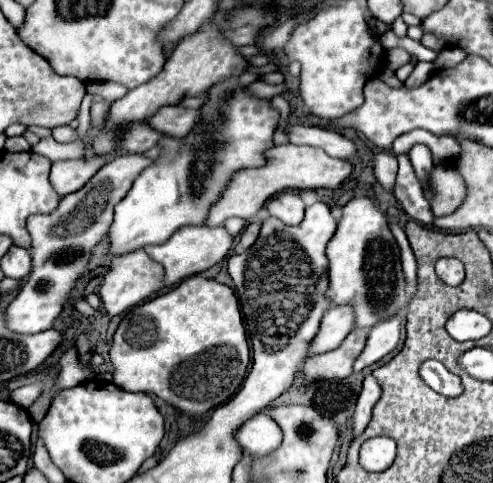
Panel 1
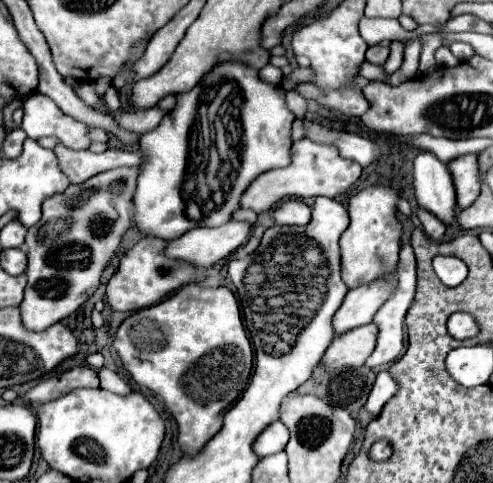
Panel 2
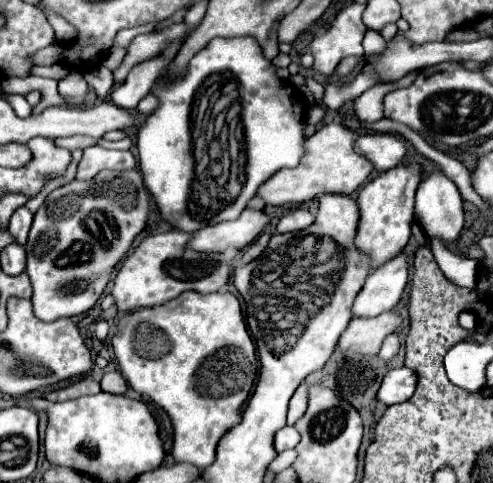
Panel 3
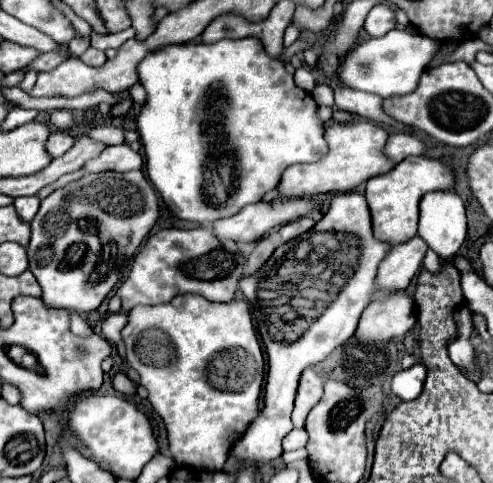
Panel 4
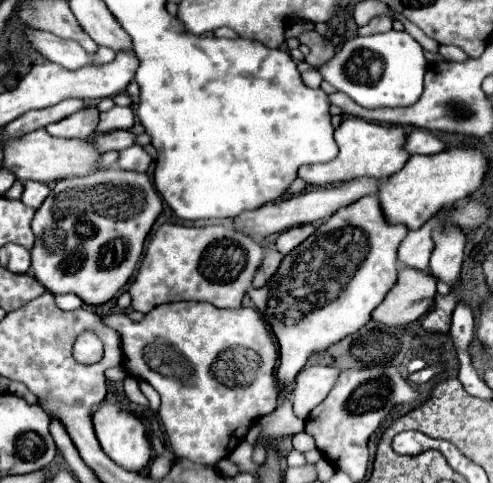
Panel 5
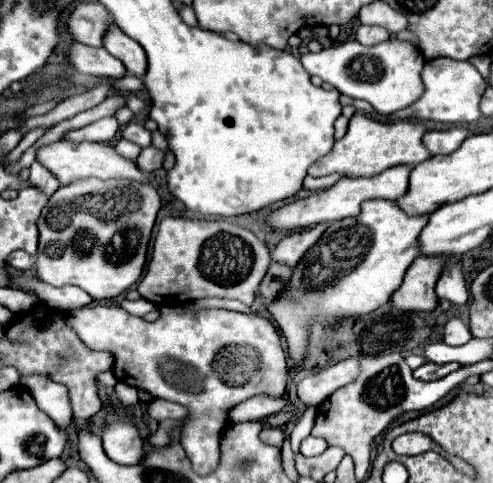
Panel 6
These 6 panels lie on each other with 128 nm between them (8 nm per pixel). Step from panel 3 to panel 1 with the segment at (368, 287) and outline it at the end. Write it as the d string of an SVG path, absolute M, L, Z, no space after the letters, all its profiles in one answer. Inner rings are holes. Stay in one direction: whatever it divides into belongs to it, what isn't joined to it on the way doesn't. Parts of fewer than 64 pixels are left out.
M328 308L324 314L318 334L312 338L308 346L308 356L324 354L328 350L334 350L352 330L352 308Z

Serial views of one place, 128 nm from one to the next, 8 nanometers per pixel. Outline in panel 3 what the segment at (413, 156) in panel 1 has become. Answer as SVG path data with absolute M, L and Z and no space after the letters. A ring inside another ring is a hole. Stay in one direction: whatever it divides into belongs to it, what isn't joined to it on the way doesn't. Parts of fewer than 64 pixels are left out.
M430 170L422 174L422 180L416 190L416 222L420 224L420 228L428 238L436 236L444 242L456 240L464 226L464 208L462 208L460 192L456 184L438 170Z

